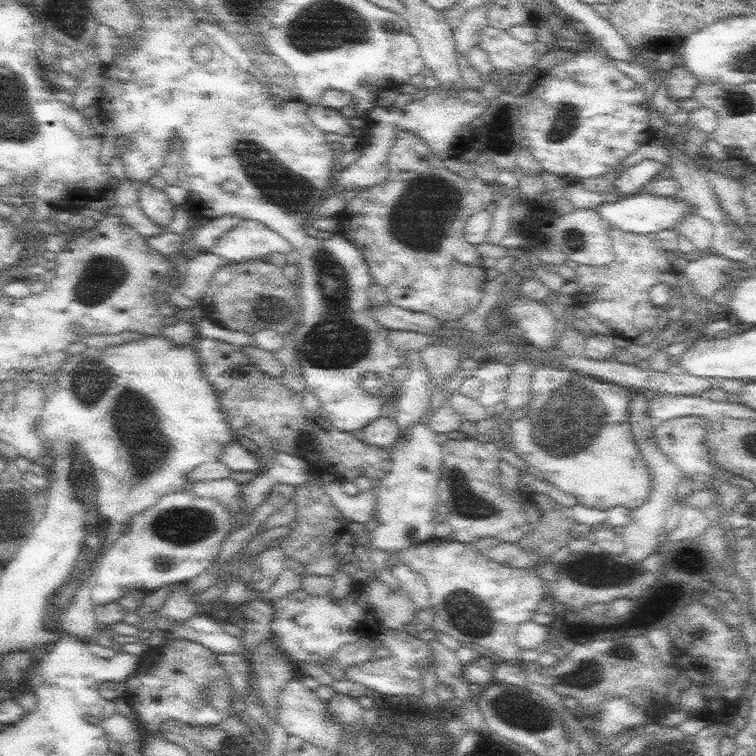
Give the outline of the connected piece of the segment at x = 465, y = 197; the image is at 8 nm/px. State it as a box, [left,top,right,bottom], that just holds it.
[336,130,502,323]

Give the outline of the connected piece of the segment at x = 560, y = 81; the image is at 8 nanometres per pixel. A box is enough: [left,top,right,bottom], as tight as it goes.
[522,40,655,185]

